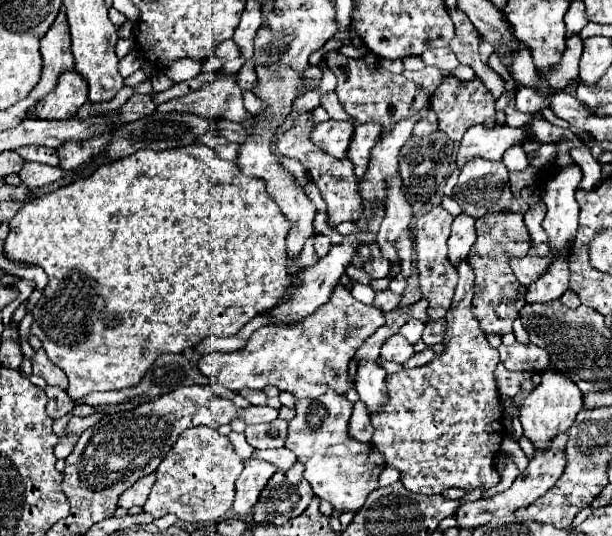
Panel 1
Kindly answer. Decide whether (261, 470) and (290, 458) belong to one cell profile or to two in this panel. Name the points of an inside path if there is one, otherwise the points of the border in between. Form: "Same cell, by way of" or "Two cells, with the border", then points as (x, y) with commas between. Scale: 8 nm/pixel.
Two cells, with the border (253, 456), (262, 458), (264, 459), (264, 461), (268, 460), (270, 463), (272, 463), (272, 465), (275, 465), (280, 471)

